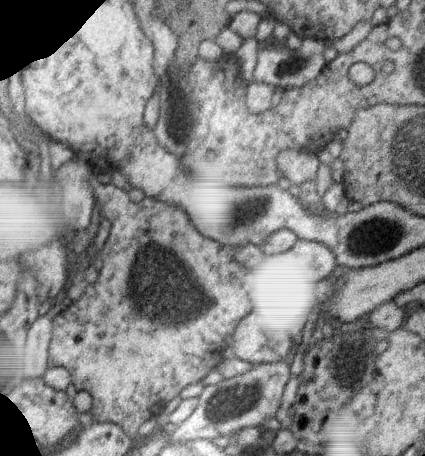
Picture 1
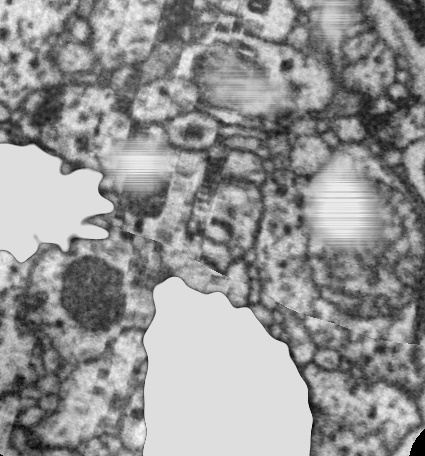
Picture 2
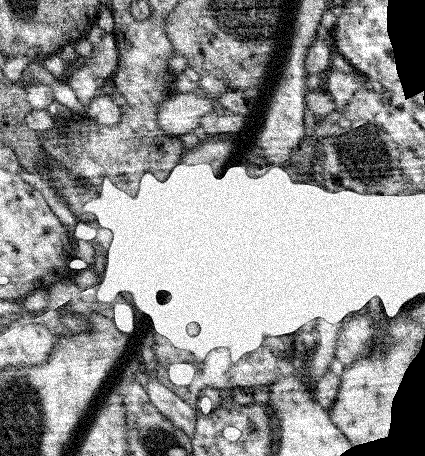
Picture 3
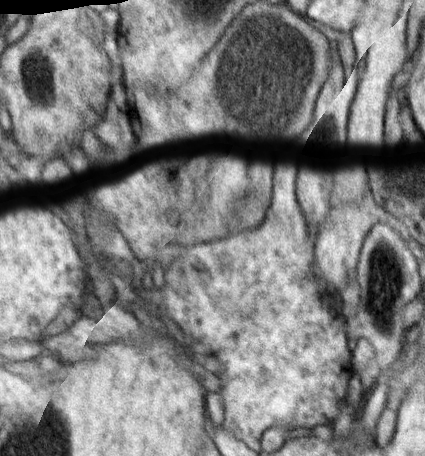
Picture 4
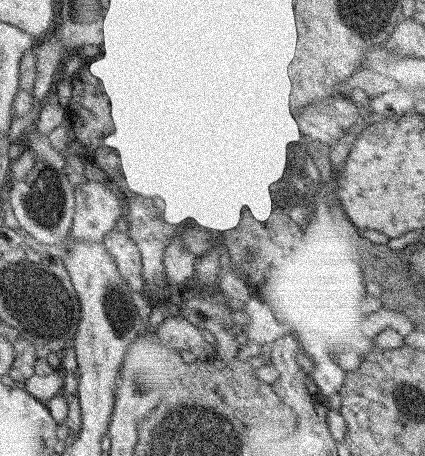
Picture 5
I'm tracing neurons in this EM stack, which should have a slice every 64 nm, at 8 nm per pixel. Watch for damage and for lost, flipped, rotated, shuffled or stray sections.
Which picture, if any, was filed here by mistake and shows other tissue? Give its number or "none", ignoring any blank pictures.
2

